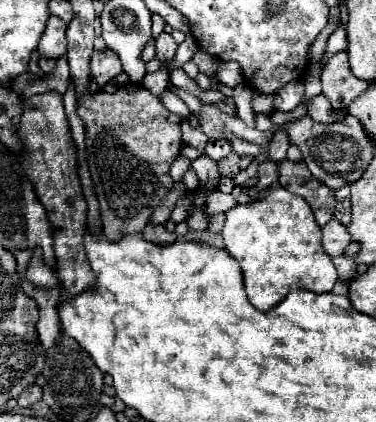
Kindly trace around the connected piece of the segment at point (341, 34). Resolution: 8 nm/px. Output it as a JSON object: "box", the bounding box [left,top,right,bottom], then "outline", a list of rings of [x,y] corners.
{"box":[322,26,348,65],"outline":[[[339,26],[328,39],[326,50],[322,56],[322,62],[324,65],[335,53],[346,50],[348,47],[347,32],[345,28],[342,27],[344,26]]]}

